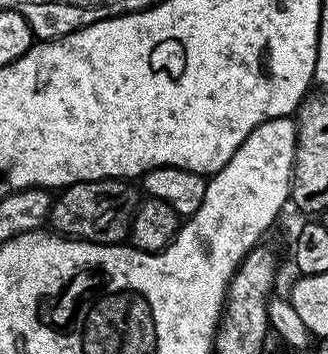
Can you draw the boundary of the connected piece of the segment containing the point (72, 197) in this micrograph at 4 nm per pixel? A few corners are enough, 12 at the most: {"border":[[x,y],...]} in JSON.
{"border":[[131,180],[79,181],[55,194],[50,225],[81,241],[129,236]]}

